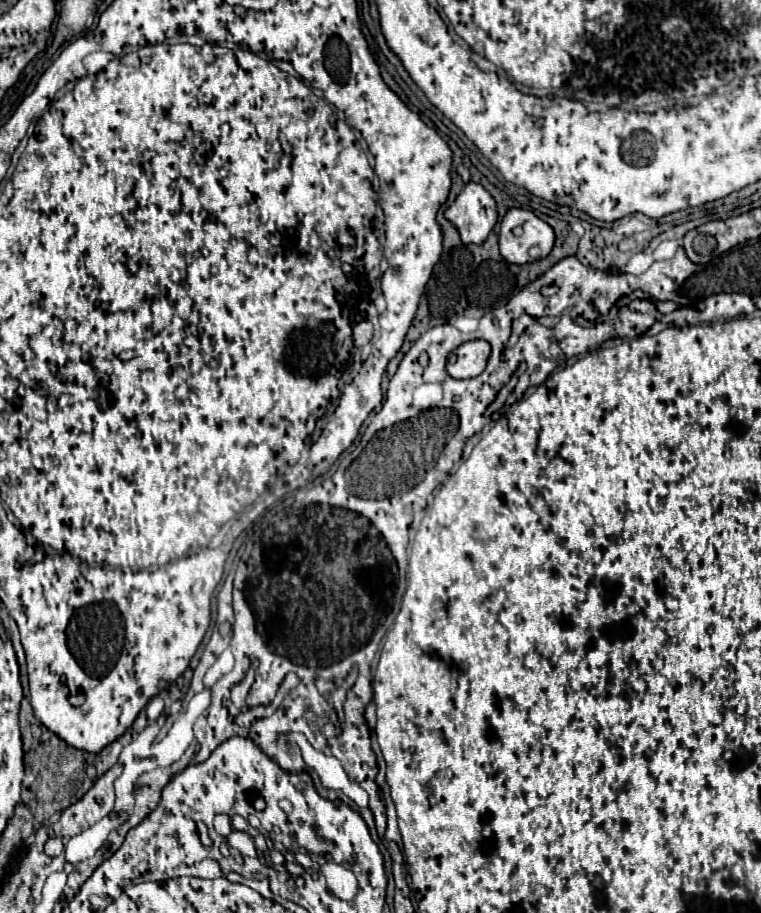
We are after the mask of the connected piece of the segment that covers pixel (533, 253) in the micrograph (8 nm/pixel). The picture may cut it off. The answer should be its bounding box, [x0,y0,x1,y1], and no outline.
[500,209,554,265]

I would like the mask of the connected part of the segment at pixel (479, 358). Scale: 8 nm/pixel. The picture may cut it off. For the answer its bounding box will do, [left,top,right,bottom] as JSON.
[446,341,490,379]

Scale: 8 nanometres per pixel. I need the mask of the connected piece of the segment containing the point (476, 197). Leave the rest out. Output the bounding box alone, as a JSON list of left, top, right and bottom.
[444,183,498,243]

